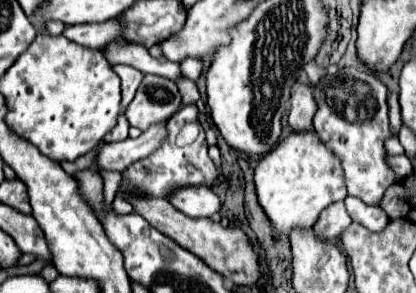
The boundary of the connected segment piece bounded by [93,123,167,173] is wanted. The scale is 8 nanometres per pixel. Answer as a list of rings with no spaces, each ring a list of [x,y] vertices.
[[[157,123],[149,127],[145,133],[141,133],[137,139],[123,139],[117,143],[101,143],[95,159],[93,169],[97,173],[101,171],[125,171],[133,161],[153,153],[157,149],[157,143],[165,139],[167,129],[165,123]]]

